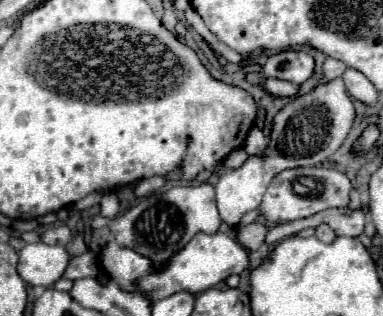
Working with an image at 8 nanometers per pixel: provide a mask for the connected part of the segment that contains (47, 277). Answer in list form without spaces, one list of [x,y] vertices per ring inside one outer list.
[[[44,242],[26,244],[20,250],[18,274],[30,286],[54,286],[66,272],[70,254],[64,246],[48,246]]]

